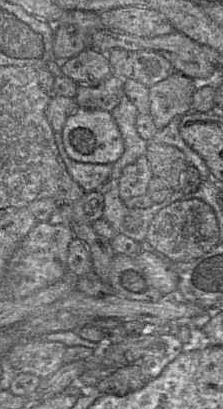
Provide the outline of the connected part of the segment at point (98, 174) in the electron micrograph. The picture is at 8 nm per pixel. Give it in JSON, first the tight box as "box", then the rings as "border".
{"box":[54,131,113,192],"border":[[[54,131],[54,138],[60,157],[65,163],[72,179],[76,181],[85,192],[99,190],[100,186],[111,174],[113,165],[77,162],[68,156],[64,148],[61,133]]]}

